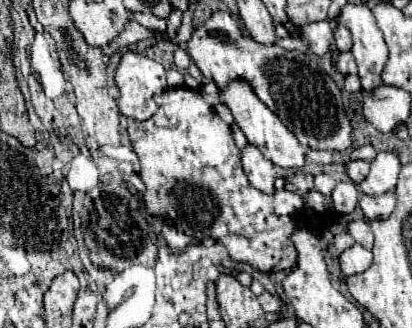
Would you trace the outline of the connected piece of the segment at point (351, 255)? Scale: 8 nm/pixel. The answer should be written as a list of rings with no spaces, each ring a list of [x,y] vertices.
[[[354,243],[350,249],[344,249],[340,255],[340,271],[344,275],[356,275],[370,267],[372,263],[372,251]]]

